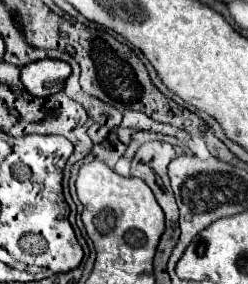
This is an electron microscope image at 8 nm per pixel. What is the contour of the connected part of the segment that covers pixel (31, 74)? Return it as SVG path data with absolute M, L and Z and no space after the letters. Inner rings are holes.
M38 60L22 68L20 80L32 96L50 96L64 88L64 82L72 74L68 62L62 60Z

